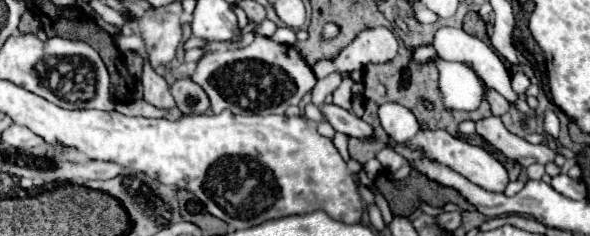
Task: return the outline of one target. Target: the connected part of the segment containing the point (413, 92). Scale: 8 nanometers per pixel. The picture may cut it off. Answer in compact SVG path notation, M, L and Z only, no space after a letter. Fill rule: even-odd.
M400 41L400 49L398 49L398 55L388 61L388 63L382 63L382 65L370 65L366 67L364 71L364 77L366 77L366 91L364 91L364 103L366 103L366 113L364 113L364 121L370 123L374 127L374 141L368 143L368 141L362 141L362 139L350 139L348 141L348 151L350 151L350 157L364 163L364 147L368 151L378 151L382 149L384 145L384 131L380 127L380 121L378 121L378 115L376 115L376 109L386 103L386 101L394 101L394 103L400 103L404 107L408 107L416 119L420 121L422 127L442 127L442 123L452 123L450 129L452 133L456 133L456 123L460 123L460 115L456 111L450 111L446 109L446 105L442 105L442 93L438 93L438 69L436 65L428 63L428 65L416 65L414 61L410 61L410 47L402 45ZM422 99L430 99L434 103L434 109L428 111L424 105L422 105Z

